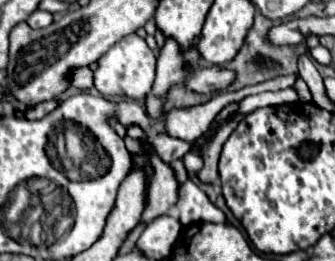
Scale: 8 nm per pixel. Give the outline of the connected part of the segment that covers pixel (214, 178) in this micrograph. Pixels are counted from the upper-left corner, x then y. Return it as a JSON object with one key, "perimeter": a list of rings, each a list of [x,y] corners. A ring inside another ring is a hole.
{"perimeter":[[[238,116],[236,120],[224,124],[216,136],[212,138],[212,142],[208,144],[208,148],[204,150],[204,168],[198,172],[198,178],[202,184],[218,184],[218,156],[222,150],[222,144],[226,142],[226,138],[230,136],[230,132],[236,128],[236,124],[242,120],[244,116]]]}

